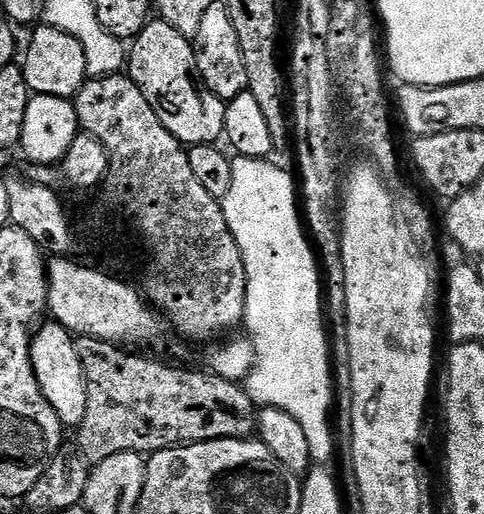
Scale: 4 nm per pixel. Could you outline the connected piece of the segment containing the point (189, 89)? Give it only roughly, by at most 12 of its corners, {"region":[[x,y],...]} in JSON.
{"region":[[149,21],[126,74],[185,147],[225,137],[226,103],[178,28]]}

